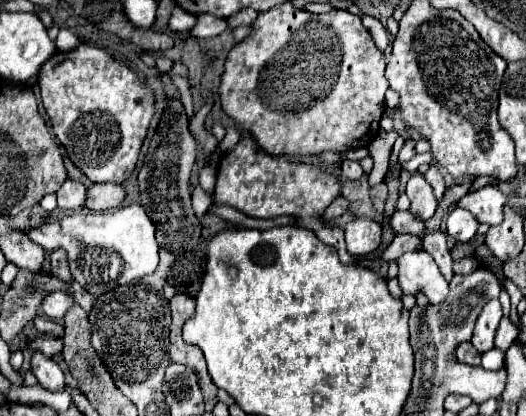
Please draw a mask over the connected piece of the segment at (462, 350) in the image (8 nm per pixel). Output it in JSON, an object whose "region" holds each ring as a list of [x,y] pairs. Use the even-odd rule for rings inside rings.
{"region":[[[462,342],[456,348],[456,357],[462,363],[467,363],[472,366],[480,366],[481,356],[479,352],[474,350],[471,342]]]}

